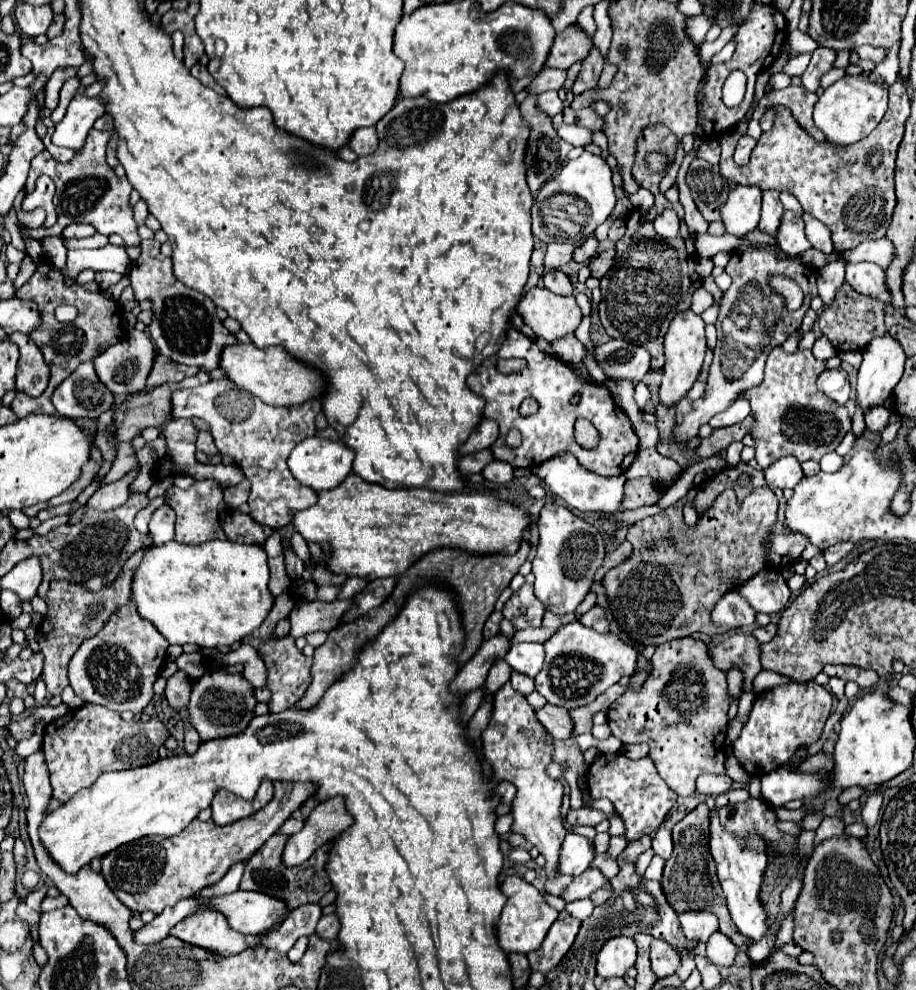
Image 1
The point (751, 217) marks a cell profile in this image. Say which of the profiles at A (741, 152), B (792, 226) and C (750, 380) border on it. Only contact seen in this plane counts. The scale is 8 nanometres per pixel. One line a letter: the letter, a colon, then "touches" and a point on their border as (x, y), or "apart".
A: apart
B: apart
C: touches (748, 232)

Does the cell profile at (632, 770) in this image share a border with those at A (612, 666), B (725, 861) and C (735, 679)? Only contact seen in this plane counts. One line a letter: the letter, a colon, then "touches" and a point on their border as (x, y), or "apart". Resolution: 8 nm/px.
A: apart
B: apart
C: apart

